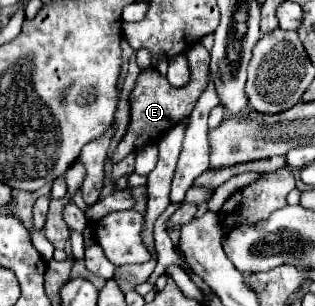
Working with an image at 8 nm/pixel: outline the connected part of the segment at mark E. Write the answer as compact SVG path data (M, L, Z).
M195 44L187 54L191 66L191 82L185 88L171 88L165 76L161 76L157 70L147 68L141 72L141 76L137 78L137 86L131 94L131 124L113 154L113 162L123 160L129 152L135 152L145 144L159 144L161 136L171 130L171 126L191 114L195 102L201 98L203 90L207 90L209 84L209 52L201 44Z

